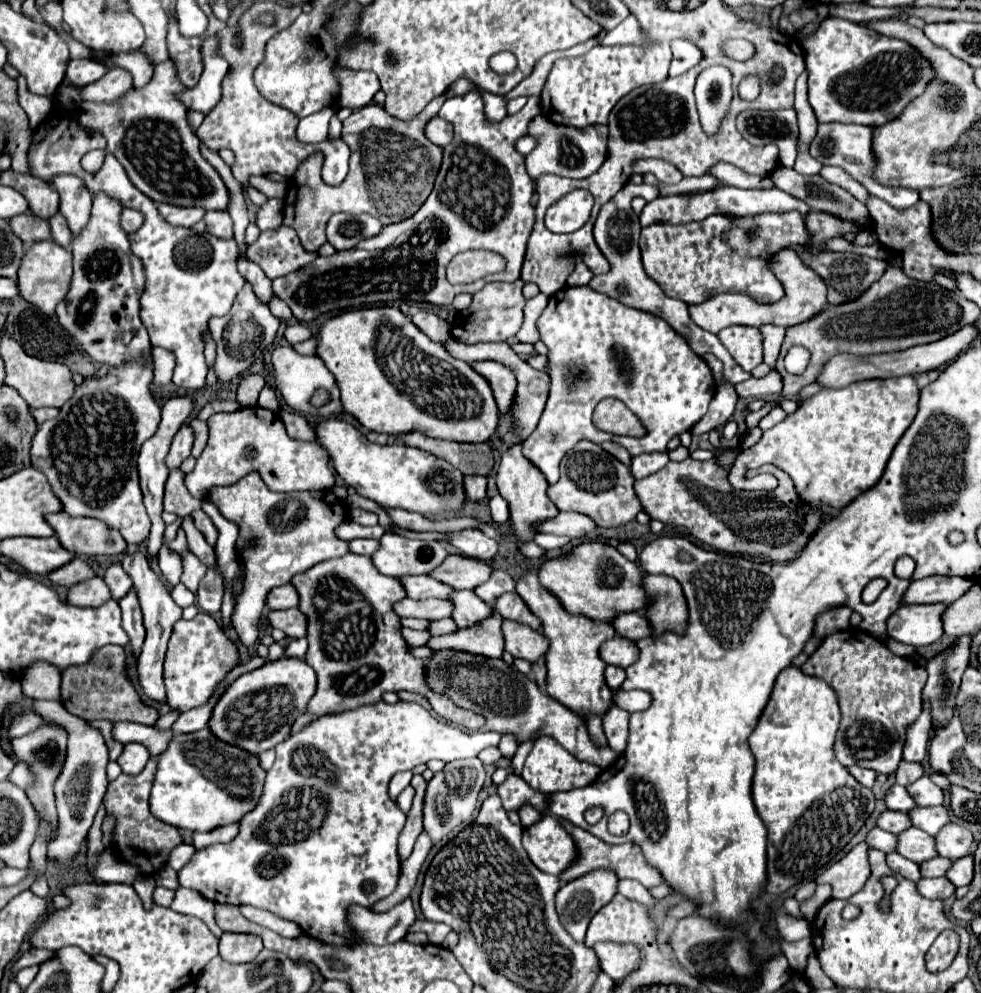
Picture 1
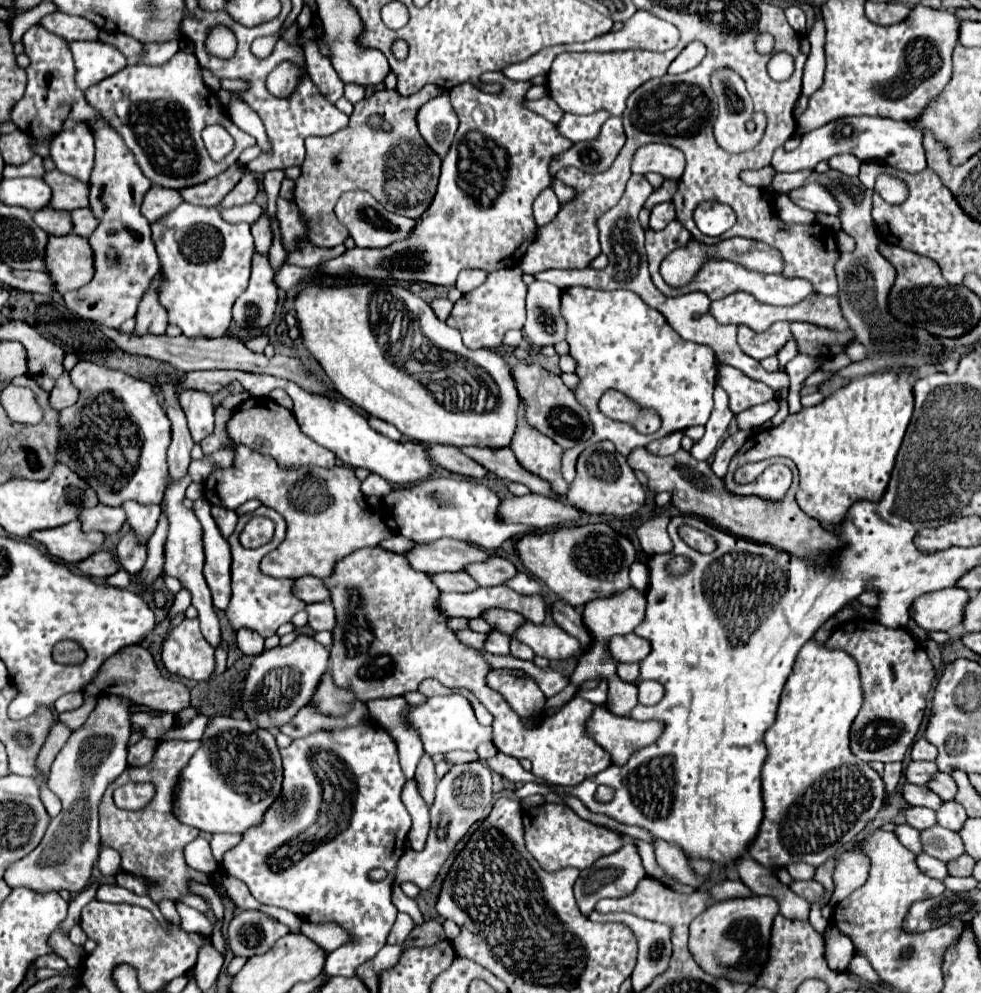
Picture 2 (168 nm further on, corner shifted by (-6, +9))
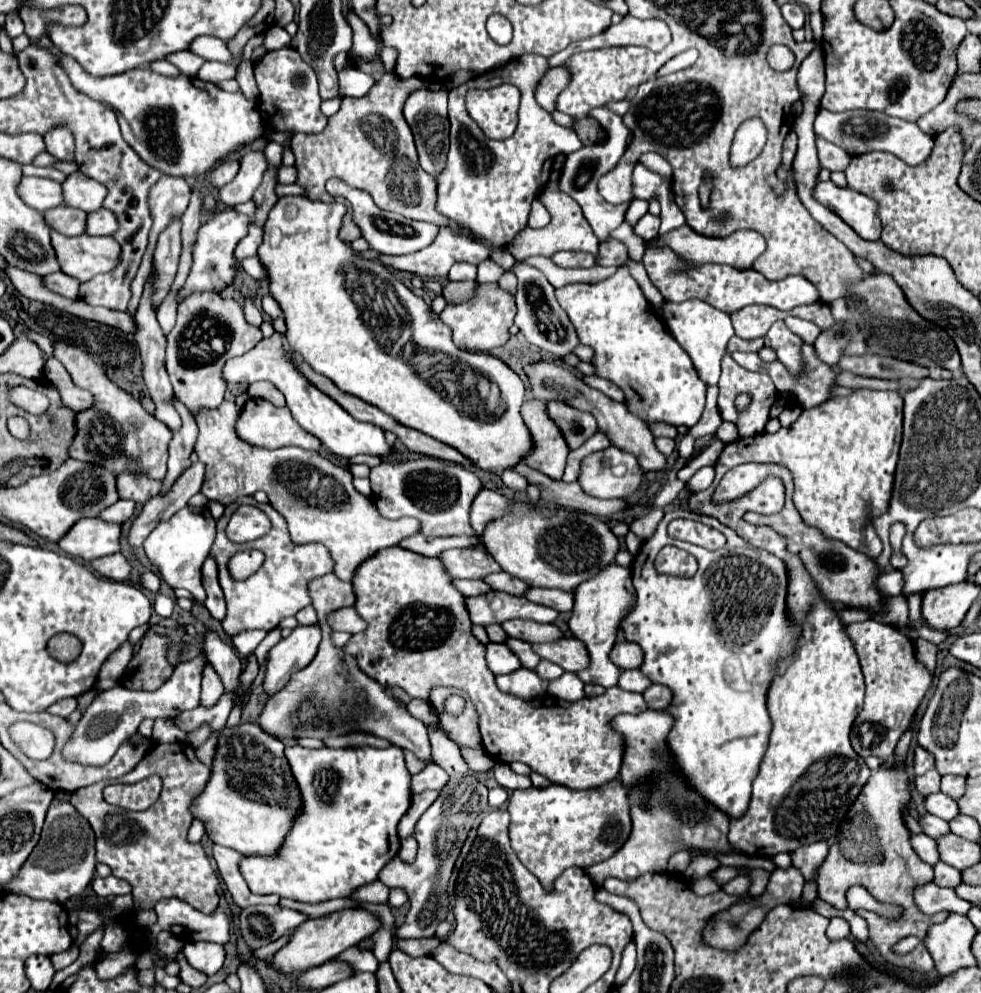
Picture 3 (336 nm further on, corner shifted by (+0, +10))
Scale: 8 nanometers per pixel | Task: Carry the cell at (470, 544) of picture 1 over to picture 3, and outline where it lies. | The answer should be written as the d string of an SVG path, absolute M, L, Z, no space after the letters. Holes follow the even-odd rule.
M423 456L409 462L381 462L371 468L373 502L383 518L397 520L403 516L417 518L421 522L423 536L473 536L469 512L475 496L481 492L481 480L459 464Z

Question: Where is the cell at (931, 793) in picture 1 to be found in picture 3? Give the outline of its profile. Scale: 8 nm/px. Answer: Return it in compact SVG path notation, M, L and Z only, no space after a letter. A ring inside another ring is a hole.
M943 776L941 778L941 792L951 796L953 800L961 798L965 792L965 776Z

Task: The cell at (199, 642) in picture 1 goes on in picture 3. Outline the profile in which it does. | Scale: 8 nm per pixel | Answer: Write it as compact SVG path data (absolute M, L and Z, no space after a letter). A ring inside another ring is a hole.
M207 662L203 668L203 690L201 690L201 704L203 706L213 706L219 696L225 692L223 682L219 678L219 674L215 672L215 668Z

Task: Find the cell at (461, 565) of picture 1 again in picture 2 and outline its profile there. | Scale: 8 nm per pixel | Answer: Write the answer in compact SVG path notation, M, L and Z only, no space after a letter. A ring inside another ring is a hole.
M491 555L489 561L485 563L473 563L465 569L481 587L495 587L495 585L503 585L507 579L513 579L517 569L513 563L509 563L503 557Z

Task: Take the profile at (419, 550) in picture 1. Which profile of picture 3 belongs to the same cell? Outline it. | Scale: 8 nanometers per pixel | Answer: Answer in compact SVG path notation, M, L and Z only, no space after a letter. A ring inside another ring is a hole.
M471 546L471 548L459 548L459 550L445 550L441 556L437 556L445 570L453 578L483 578L491 572L499 572L501 566L493 560L493 556L485 550L485 546Z

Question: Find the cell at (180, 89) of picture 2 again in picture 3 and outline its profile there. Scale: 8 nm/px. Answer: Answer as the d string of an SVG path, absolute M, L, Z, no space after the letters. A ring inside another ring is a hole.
M49 38L37 40L37 44L49 48L57 58L59 64L67 70L71 84L81 92L87 94L89 98L99 100L101 104L107 104L113 108L117 114L121 134L125 142L139 154L139 158L149 164L151 168L157 168L163 174L169 176L181 176L181 178L195 178L205 172L209 172L217 162L239 154L243 148L249 148L263 132L263 122L261 116L257 114L257 104L247 100L241 92L225 92L217 88L211 82L203 82L199 78L187 78L187 76L161 76L145 68L133 68L117 76L105 76L105 78L95 78L91 74L83 74L81 66L69 58L63 56L61 52L55 50L55 46L49 42Z

